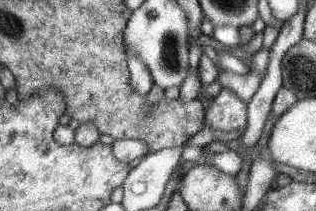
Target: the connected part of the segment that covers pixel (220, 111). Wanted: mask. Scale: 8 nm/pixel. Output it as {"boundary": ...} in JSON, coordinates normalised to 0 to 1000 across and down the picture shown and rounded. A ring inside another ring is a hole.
{"boundary":[[[706,422],[671,464],[652,517],[652,592],[690,621],[778,611],[785,592],[785,502],[747,441]]]}

